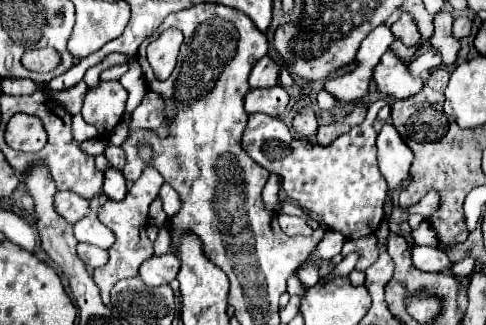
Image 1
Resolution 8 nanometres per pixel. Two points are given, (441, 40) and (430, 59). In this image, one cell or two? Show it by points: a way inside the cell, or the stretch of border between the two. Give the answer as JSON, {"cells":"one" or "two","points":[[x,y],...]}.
{"cells":"two","points":[[429,46],[435,48],[435,50],[439,50],[439,54],[441,54],[441,58],[443,59],[442,67]]}

